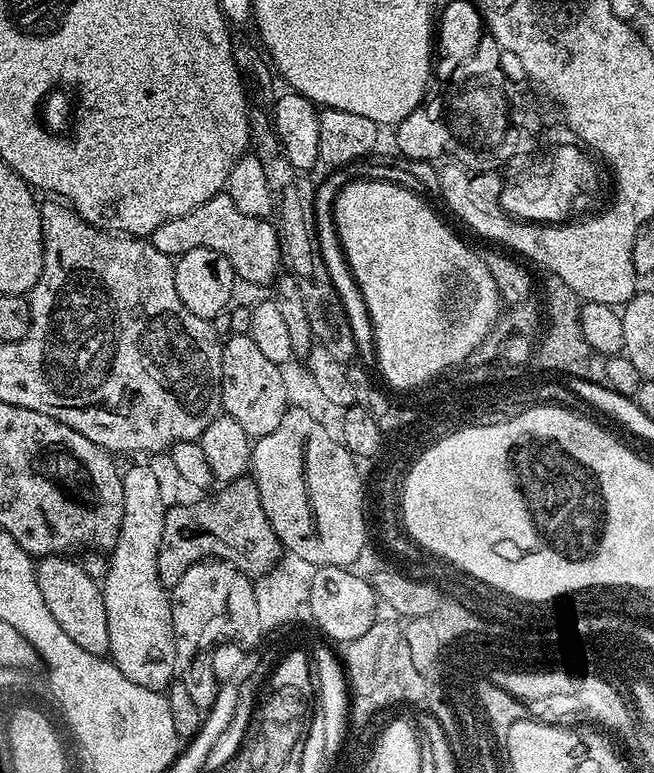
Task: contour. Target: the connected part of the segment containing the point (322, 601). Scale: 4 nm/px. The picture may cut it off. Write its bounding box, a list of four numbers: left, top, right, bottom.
[307,567,378,642]

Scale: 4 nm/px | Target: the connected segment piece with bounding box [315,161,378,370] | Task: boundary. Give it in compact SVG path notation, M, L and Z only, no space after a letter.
M356 161L344 168L335 169L328 174L328 178L319 181L315 194L315 226L319 236L319 249L322 250L322 258L329 271L330 280L342 304L346 309L347 318L350 320L350 328L354 332L354 342L357 343L357 357L359 363L368 370L375 369L378 361L376 358L376 335L372 329L372 319L369 316L368 307L365 304L364 295L353 276L352 268L345 258L344 249L340 244L340 236L337 234L335 219L335 203L337 196L346 185L353 180L364 179L364 172L370 172L371 163Z

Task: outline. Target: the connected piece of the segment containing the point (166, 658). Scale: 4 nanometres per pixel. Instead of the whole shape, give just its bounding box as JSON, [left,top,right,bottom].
[102,463,177,686]

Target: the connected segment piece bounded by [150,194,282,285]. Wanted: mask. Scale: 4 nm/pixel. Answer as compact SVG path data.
M226 194L202 202L202 206L190 210L190 214L182 214L182 218L162 222L150 239L154 250L162 250L162 254L173 258L190 254L195 248L214 250L225 256L243 283L245 280L248 284L271 285L282 272L280 235L276 233L275 223L271 219L259 220L250 218L250 214L242 214Z

